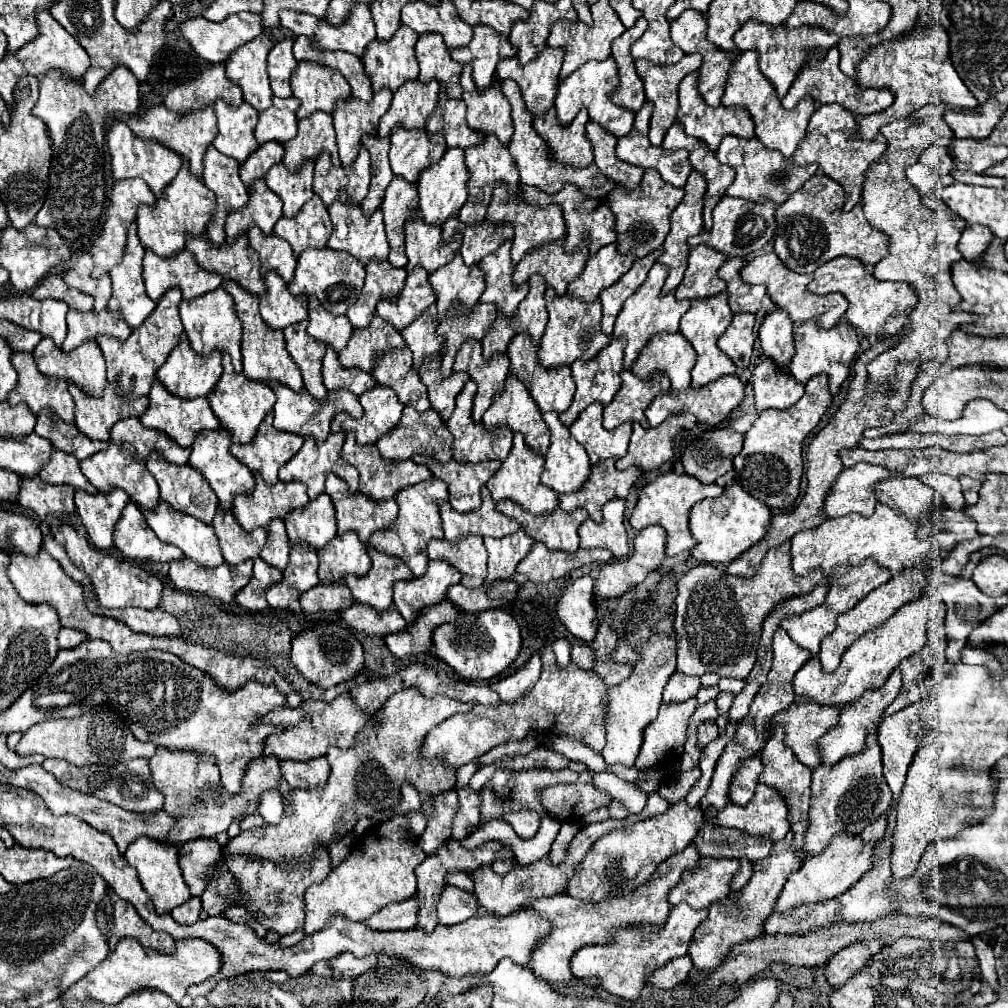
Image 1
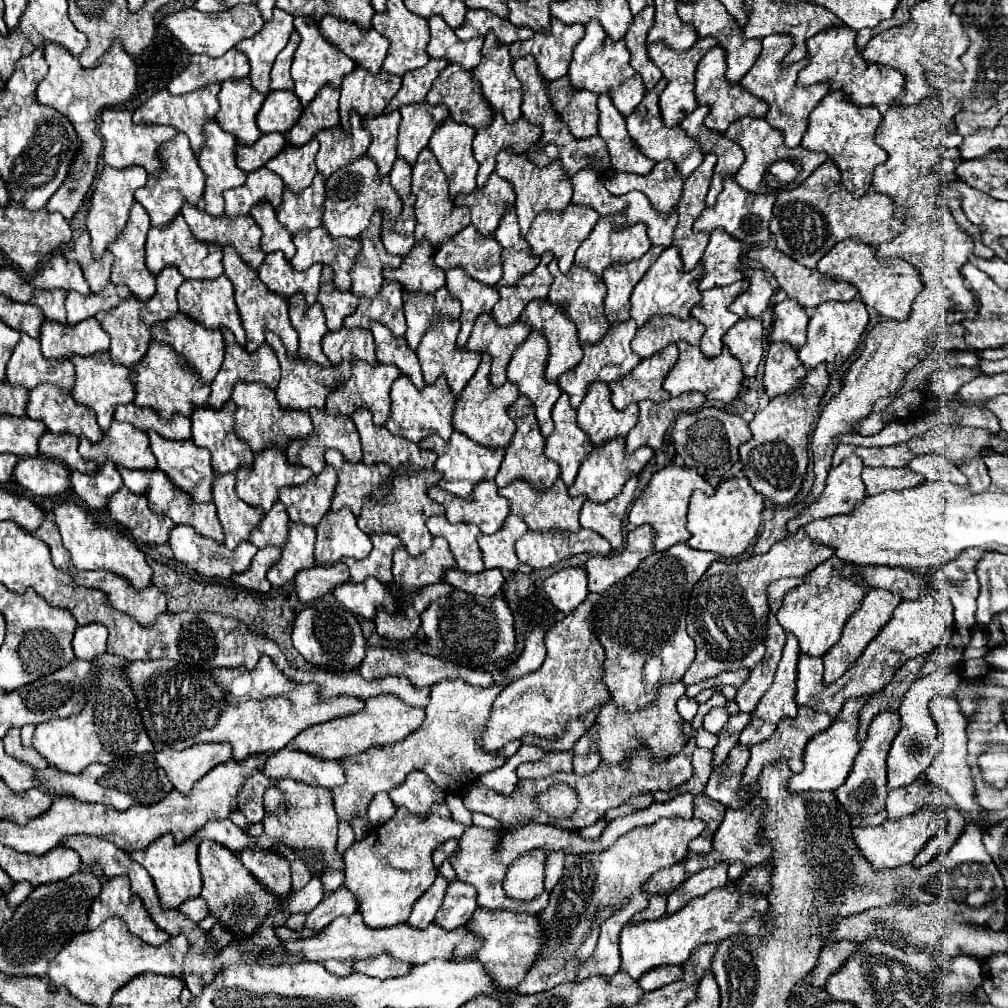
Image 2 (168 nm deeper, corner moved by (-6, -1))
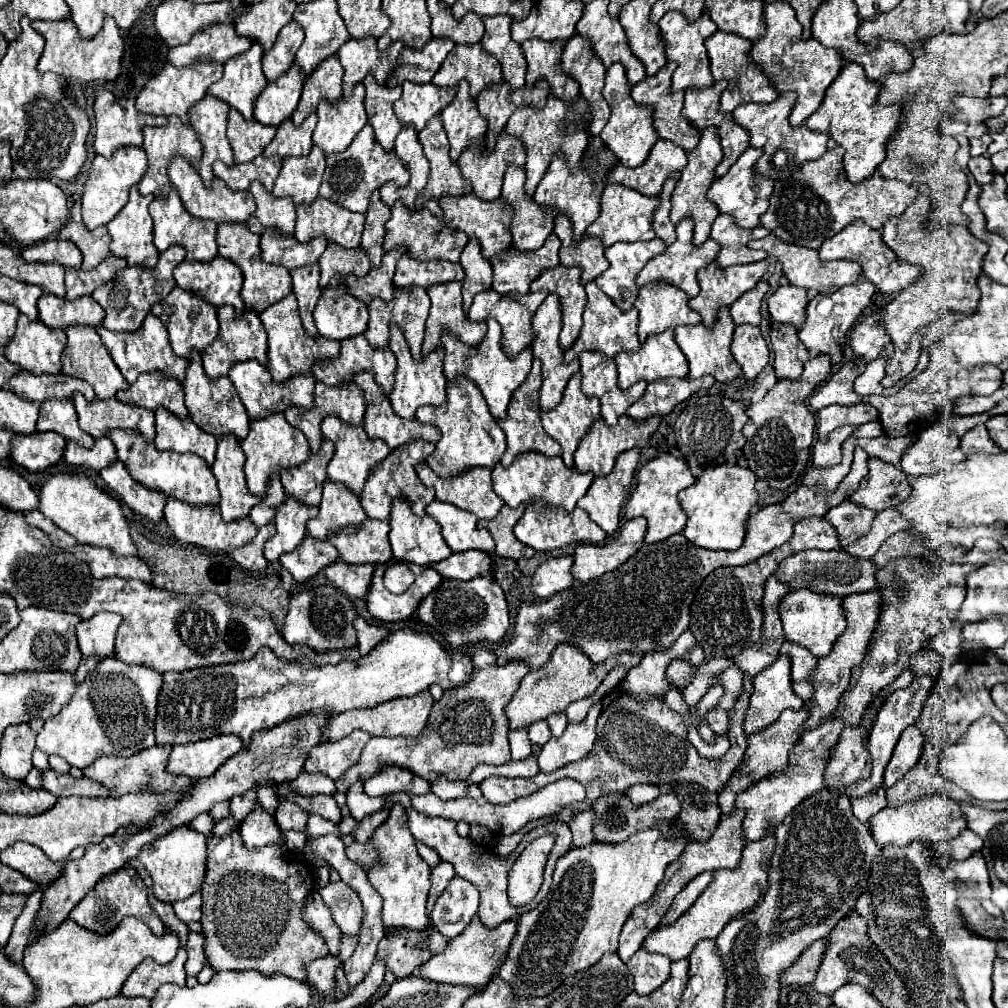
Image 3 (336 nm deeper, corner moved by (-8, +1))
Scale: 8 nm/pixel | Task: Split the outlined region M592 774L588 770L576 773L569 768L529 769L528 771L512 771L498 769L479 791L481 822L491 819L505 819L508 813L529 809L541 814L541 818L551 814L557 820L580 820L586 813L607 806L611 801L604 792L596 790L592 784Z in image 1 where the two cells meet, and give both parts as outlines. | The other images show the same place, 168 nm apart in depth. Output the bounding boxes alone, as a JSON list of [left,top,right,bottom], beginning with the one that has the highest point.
[[479,768,579,822],[540,770,611,820]]

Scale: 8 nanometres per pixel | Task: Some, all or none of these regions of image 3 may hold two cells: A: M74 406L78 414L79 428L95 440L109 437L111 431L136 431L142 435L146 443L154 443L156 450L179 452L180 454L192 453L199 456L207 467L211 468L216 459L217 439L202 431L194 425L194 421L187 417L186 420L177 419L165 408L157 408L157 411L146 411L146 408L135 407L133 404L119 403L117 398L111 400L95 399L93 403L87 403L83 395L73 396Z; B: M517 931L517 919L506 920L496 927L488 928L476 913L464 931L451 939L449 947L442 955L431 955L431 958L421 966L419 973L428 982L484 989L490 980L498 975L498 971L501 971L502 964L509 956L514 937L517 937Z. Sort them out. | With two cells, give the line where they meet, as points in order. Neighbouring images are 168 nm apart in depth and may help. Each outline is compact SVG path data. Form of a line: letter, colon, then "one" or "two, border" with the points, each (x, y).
A: two, border (154, 412), (155, 436), (152, 440), (153, 442)
B: one

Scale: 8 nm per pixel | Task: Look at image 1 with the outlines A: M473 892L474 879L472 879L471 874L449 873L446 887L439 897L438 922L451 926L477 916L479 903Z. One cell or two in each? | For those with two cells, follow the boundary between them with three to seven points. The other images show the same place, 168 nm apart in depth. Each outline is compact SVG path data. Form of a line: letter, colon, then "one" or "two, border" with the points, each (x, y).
A: two, border (446, 884), (458, 886), (472, 893)

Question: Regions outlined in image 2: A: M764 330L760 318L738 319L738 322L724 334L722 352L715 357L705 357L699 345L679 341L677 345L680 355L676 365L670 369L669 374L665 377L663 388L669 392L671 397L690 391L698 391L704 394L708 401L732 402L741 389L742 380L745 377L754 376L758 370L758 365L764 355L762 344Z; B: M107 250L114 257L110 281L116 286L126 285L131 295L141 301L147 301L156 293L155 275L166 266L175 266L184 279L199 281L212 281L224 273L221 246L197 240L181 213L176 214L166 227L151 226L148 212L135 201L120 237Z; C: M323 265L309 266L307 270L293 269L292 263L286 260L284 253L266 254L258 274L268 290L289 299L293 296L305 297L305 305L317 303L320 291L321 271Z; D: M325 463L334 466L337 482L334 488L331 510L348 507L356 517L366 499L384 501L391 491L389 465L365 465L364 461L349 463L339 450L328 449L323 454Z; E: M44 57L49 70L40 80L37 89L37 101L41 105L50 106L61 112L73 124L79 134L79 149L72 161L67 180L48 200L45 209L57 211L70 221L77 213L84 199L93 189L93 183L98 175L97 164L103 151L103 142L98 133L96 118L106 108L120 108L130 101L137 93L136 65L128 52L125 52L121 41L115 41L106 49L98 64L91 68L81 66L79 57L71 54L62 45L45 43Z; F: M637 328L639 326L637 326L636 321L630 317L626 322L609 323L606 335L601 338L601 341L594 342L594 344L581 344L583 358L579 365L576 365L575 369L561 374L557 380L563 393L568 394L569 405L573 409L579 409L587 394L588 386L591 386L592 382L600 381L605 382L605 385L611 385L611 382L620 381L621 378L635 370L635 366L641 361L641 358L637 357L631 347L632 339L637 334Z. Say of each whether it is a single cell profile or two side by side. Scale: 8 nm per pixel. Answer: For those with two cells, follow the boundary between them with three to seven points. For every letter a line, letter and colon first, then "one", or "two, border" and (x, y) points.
A: two, border (723, 345), (739, 361), (742, 373), (745, 376)
B: two, border (151, 226), (146, 233), (144, 260), (145, 266), (154, 275)
C: one
D: one
E: one
F: one

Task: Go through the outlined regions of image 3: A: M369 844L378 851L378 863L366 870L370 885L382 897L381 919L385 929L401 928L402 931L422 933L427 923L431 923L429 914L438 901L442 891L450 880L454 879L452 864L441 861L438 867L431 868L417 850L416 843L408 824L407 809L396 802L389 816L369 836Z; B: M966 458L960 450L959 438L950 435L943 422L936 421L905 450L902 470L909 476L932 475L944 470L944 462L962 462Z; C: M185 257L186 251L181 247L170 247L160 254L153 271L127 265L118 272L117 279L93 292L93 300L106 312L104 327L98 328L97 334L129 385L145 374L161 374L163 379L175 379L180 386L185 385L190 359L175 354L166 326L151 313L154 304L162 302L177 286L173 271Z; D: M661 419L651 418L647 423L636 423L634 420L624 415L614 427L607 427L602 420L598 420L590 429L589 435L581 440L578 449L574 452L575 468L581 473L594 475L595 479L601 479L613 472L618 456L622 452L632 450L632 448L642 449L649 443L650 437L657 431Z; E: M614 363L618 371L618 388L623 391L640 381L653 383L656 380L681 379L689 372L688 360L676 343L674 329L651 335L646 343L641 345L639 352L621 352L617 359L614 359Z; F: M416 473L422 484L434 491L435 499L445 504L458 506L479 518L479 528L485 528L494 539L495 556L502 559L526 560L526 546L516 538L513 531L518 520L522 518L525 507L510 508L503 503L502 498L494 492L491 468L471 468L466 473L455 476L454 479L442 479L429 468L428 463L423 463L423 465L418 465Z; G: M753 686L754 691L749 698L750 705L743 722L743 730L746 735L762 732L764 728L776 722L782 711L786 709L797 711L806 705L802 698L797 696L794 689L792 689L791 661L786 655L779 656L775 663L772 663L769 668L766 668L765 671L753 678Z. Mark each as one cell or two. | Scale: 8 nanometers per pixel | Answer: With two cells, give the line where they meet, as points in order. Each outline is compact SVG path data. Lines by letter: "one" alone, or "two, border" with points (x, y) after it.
A: two, border (432, 868), (430, 870), (430, 889), (426, 897), (425, 906), (428, 915)
B: one
C: two, border (150, 312), (136, 331), (119, 333), (104, 327)
D: one
E: one
F: two, border (504, 504), (500, 511), (491, 519), (479, 520)
G: one

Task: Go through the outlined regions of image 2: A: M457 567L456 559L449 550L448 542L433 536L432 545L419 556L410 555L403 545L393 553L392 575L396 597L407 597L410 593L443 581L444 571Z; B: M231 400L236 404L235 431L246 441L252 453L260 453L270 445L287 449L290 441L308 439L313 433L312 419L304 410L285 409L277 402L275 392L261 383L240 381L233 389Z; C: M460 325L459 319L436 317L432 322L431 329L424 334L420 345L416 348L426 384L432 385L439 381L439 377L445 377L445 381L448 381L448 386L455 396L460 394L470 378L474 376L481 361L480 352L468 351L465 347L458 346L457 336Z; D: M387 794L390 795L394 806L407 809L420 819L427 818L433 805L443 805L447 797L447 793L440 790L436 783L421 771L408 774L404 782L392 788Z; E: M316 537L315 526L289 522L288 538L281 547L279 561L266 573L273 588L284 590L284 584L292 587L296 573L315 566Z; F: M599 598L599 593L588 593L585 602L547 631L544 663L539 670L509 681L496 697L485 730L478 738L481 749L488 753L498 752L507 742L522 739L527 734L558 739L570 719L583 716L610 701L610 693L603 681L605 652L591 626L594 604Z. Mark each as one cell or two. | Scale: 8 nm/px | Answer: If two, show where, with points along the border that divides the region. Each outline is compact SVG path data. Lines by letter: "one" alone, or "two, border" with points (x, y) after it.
A: one
B: one
C: one
D: one
E: one
F: one

